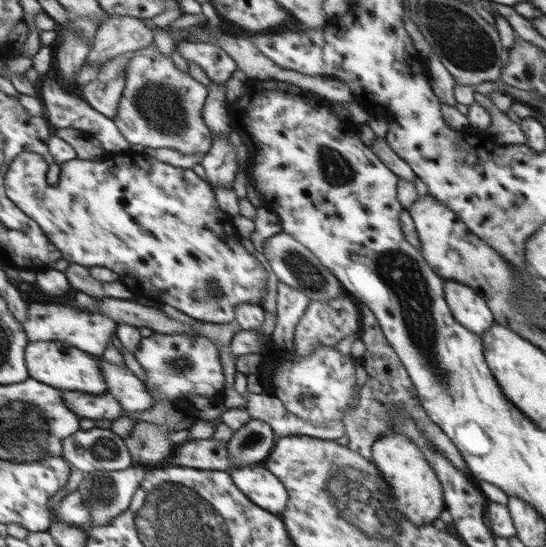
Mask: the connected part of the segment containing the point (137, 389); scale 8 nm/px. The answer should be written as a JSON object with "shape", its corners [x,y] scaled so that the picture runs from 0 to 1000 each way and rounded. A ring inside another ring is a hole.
{"shape":[[[190,656],[190,684],[201,704],[200,715],[216,728],[231,753],[271,751],[282,744],[286,733],[275,711],[266,697],[242,682],[242,675],[209,667]]]}

